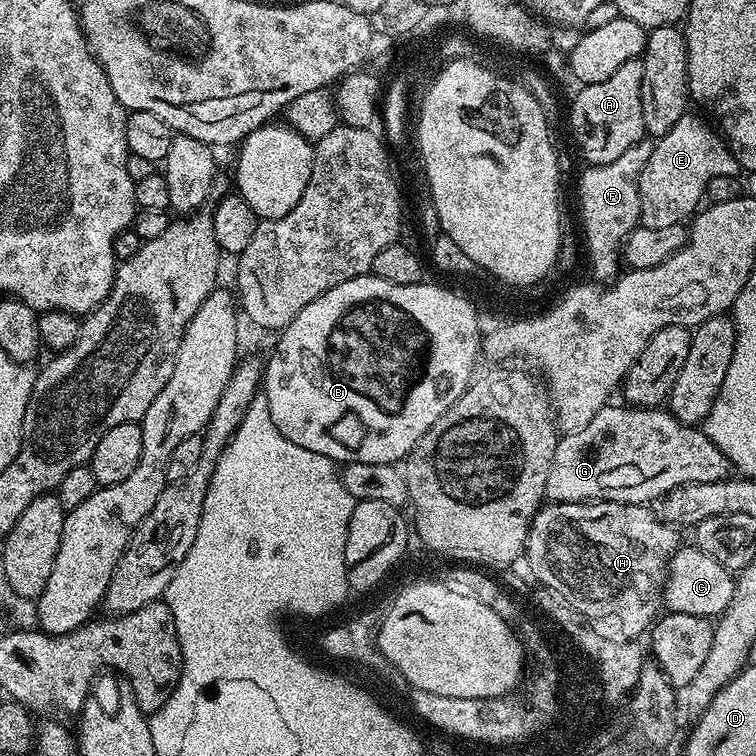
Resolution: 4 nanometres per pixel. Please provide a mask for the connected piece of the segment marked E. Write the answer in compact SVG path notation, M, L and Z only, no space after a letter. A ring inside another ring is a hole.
M685 113L652 147L639 175L640 224L661 229L687 221L703 203L708 184L716 177L735 176L741 166L721 133L702 119Z

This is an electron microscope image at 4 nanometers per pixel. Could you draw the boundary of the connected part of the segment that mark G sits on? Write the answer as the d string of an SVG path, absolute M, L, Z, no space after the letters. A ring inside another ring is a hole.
M605 406L590 418L582 430L561 435L556 442L554 462L546 478L545 497L558 504L579 500L609 500L619 504L643 504L659 501L680 485L714 482L731 477L733 466L707 433L682 423L671 411L659 407L637 408Z

